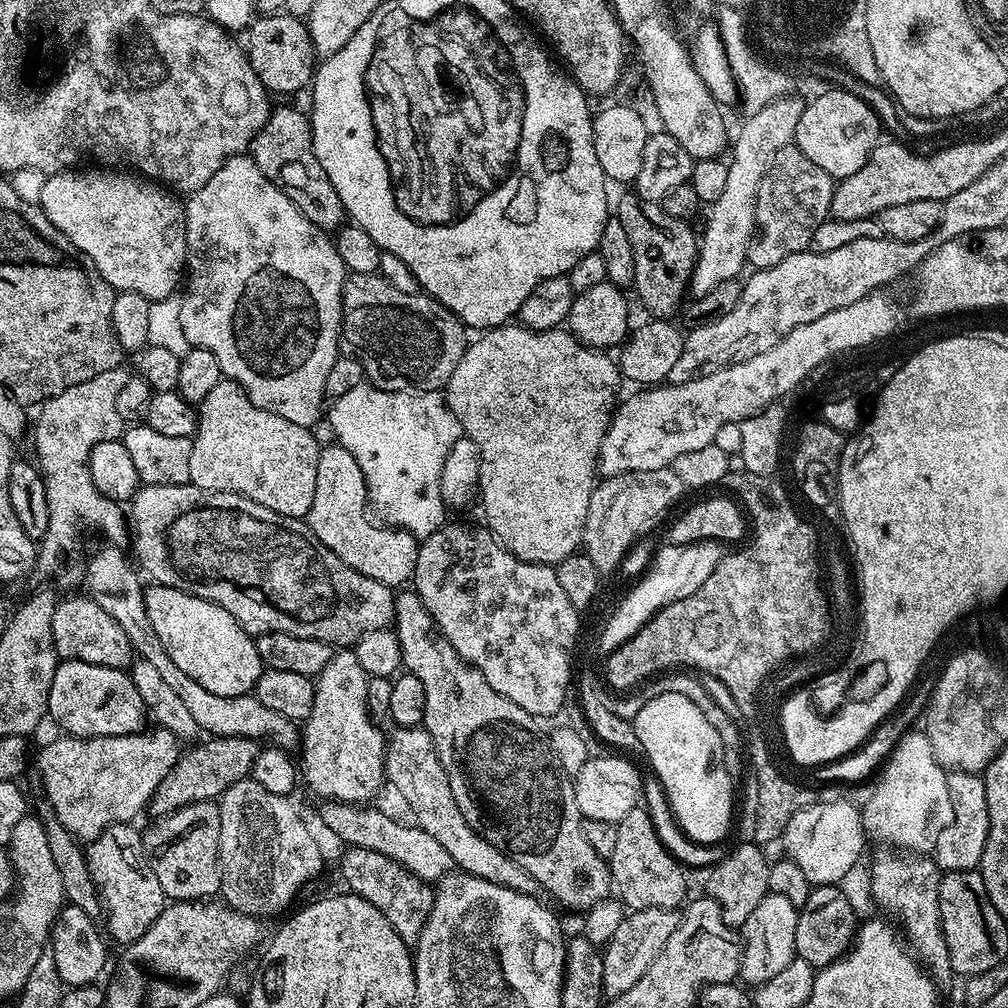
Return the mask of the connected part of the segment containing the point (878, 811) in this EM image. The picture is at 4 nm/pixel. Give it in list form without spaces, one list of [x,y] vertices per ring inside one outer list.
[[[907,731],[897,742],[879,773],[880,781],[877,782],[872,797],[862,804],[864,831],[869,841],[877,840],[880,846],[891,846],[909,854],[932,854],[935,853],[942,830],[946,830],[946,826],[950,826],[954,818],[954,806],[950,802],[948,772],[941,768],[940,763],[934,758],[934,750],[928,741],[927,731],[916,731]]]

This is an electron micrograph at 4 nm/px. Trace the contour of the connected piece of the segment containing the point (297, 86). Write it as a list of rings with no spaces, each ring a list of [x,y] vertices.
[[[261,15],[253,19],[246,35],[248,61],[269,93],[300,92],[313,83],[318,56],[310,42],[307,23],[301,17]]]

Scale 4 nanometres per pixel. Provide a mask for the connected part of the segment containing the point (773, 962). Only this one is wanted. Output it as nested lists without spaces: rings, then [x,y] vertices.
[[[769,892],[766,898],[762,898],[762,902],[758,902],[757,908],[750,913],[750,918],[746,918],[742,926],[739,979],[745,985],[762,985],[774,978],[778,970],[790,966],[790,962],[797,959],[794,926],[798,926],[798,909],[782,894]]]

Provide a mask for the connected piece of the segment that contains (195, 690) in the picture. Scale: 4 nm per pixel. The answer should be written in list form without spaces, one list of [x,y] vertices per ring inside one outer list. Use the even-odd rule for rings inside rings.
[[[104,546],[100,548],[88,560],[84,572],[82,568],[82,580],[87,595],[92,597],[122,630],[126,630],[126,636],[130,638],[132,649],[139,659],[151,662],[158,670],[158,674],[166,683],[182,698],[182,702],[190,709],[190,715],[194,722],[198,722],[201,733],[209,737],[214,736],[241,736],[250,738],[257,742],[267,742],[269,745],[285,750],[292,750],[298,744],[298,728],[295,723],[282,714],[277,714],[275,710],[269,710],[258,702],[254,694],[247,696],[223,696],[222,694],[210,694],[210,690],[205,690],[203,686],[198,686],[194,678],[186,678],[182,670],[178,670],[174,658],[166,654],[164,647],[160,645],[158,634],[154,634],[154,628],[150,626],[150,618],[146,618],[146,604],[144,602],[145,585],[140,584],[142,576],[134,567],[133,561],[128,560],[120,553],[121,549],[116,546]],[[133,568],[133,569],[132,569]],[[136,572],[137,573],[136,573]]]

